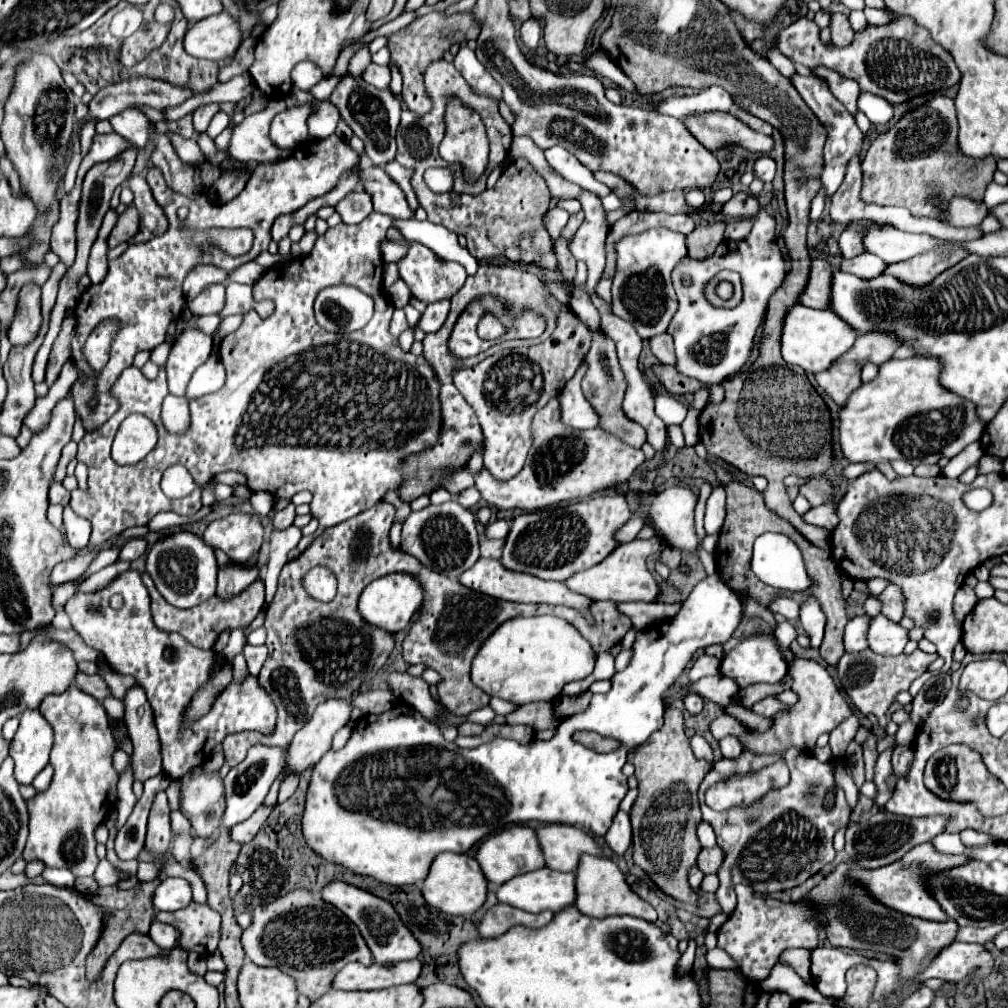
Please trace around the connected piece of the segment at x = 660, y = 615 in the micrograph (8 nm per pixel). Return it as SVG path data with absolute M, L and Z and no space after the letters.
M622 602L616 606L620 614L626 614L632 624L642 630L646 626L662 624L678 614L680 604L660 604L660 602Z

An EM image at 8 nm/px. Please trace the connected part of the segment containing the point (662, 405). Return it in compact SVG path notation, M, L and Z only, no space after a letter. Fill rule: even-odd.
M656 397L655 414L664 424L680 424L684 420L684 405L672 397Z

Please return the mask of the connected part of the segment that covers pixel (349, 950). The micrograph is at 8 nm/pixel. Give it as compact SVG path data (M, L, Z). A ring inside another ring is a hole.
M306 888L292 890L266 906L254 908L252 924L242 934L242 948L254 964L274 966L292 976L298 992L310 1000L326 994L330 990L330 980L334 980L346 964L372 964L372 954L356 924Z

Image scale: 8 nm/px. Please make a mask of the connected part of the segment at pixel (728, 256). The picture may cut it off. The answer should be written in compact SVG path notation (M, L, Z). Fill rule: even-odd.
M760 208L760 214L754 220L754 228L748 236L748 240L742 242L722 242L714 256L706 260L690 260L688 256L682 258L674 270L672 270L672 284L678 296L678 310L668 326L668 334L674 340L676 350L676 364L674 368L682 376L696 378L708 385L707 404L721 402L724 398L724 389L720 388L720 382L732 374L736 374L744 362L748 360L748 354L754 344L756 330L762 322L762 316L766 312L766 304L770 296L776 292L776 288L784 280L784 260L776 246L774 238L774 218ZM720 270L734 270L742 278L744 286L744 298L736 308L714 308L704 298L704 288L708 280L712 280ZM688 274L692 278L692 286L682 286L680 278Z

